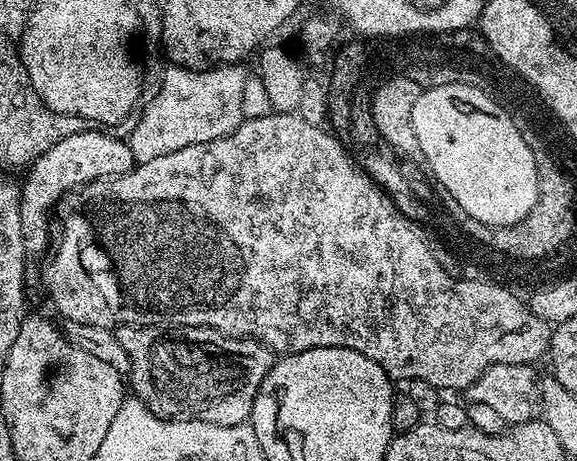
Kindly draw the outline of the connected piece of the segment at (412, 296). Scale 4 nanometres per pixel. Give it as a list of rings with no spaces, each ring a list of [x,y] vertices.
[[[271,113],[255,119],[243,119],[242,124],[235,131],[220,137],[216,141],[208,141],[200,145],[188,145],[188,149],[176,149],[176,153],[167,153],[165,157],[155,157],[147,163],[139,163],[123,175],[112,175],[109,179],[97,179],[91,183],[86,183],[77,191],[67,191],[62,197],[62,202],[56,208],[56,219],[57,215],[59,221],[62,222],[62,232],[58,235],[58,244],[54,247],[54,256],[51,257],[50,264],[46,267],[46,291],[50,294],[55,309],[62,314],[61,318],[63,320],[71,319],[72,321],[80,321],[84,325],[100,325],[111,329],[127,325],[163,327],[166,329],[210,327],[214,331],[219,331],[221,335],[235,335],[237,339],[257,339],[258,342],[263,343],[264,346],[269,347],[271,351],[279,356],[299,355],[300,352],[313,347],[343,347],[344,349],[352,349],[356,353],[364,353],[364,357],[376,361],[376,365],[380,365],[380,369],[384,369],[384,373],[389,375],[391,380],[409,381],[415,379],[416,381],[428,381],[428,385],[439,388],[443,392],[458,391],[458,393],[465,392],[466,388],[471,387],[476,381],[476,377],[480,377],[484,373],[484,369],[488,369],[492,365],[537,364],[537,359],[541,355],[543,358],[547,354],[550,345],[552,330],[544,328],[538,319],[534,319],[534,316],[530,315],[530,311],[524,304],[521,304],[511,295],[506,295],[506,291],[498,291],[498,287],[478,287],[478,283],[456,285],[450,281],[434,281],[434,259],[431,259],[430,251],[427,251],[426,247],[423,246],[422,238],[420,238],[422,231],[397,208],[380,184],[373,180],[369,173],[353,159],[352,155],[343,149],[337,135],[331,133],[325,126],[308,125],[308,121],[304,121],[297,113]]]

